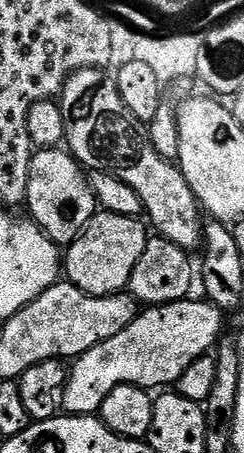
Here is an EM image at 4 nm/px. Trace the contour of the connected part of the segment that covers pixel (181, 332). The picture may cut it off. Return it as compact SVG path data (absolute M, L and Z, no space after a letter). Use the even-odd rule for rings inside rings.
M195 299L148 307L140 311L138 318L125 326L121 334L75 357L67 373L63 412L73 416L95 416L101 402L122 384L148 390L178 385L181 374L185 374L197 358L208 355L224 335L224 312L206 299Z

